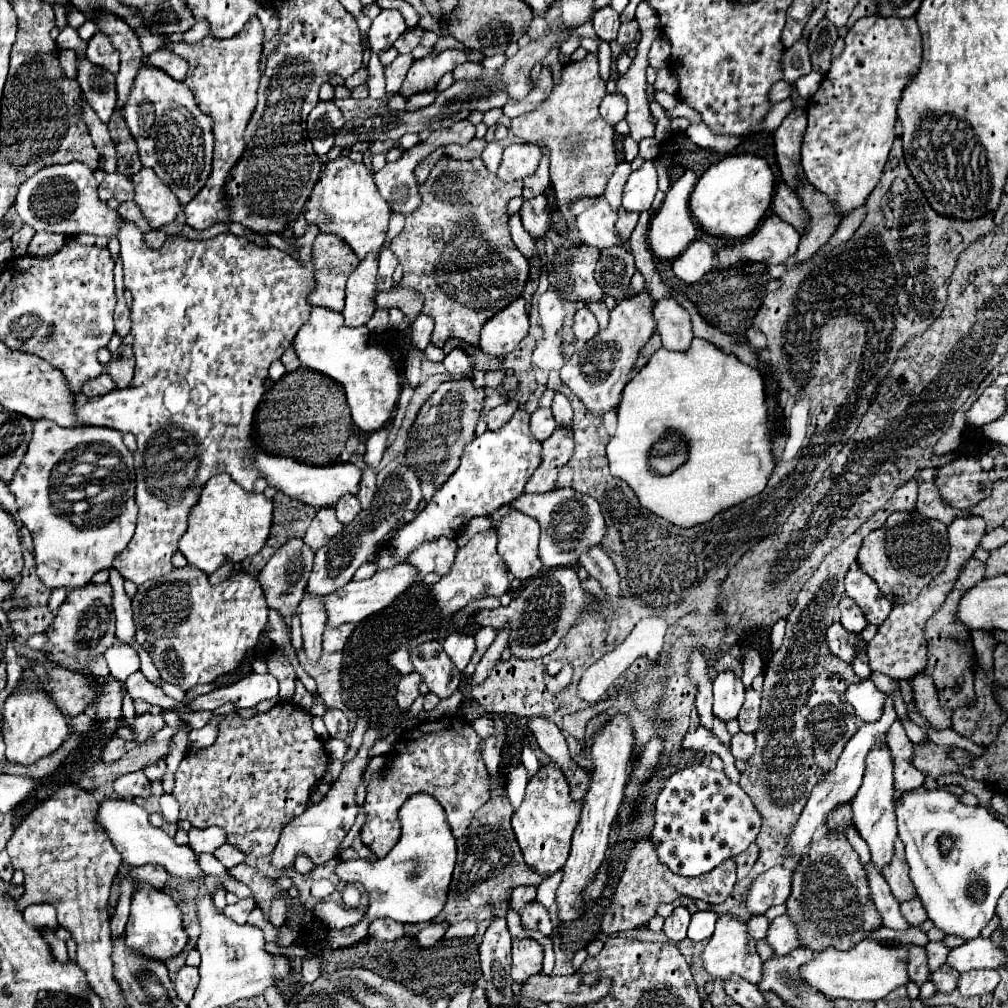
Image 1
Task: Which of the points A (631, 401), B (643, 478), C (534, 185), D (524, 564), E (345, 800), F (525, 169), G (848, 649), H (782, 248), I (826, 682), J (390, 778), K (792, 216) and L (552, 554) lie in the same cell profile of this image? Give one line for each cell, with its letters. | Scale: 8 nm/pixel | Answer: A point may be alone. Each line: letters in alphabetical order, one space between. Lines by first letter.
A B
C
D
E
F
G
H
I
J
K
L

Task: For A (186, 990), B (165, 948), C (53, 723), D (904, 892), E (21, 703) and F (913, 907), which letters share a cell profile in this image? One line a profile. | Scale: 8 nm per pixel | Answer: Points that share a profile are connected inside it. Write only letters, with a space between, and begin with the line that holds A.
A
B
C E
D
F

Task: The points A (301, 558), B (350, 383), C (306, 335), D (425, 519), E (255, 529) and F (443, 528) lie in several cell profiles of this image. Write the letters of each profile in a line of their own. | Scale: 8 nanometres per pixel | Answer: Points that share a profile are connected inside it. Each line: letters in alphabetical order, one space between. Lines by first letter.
A
B C
D F
E

